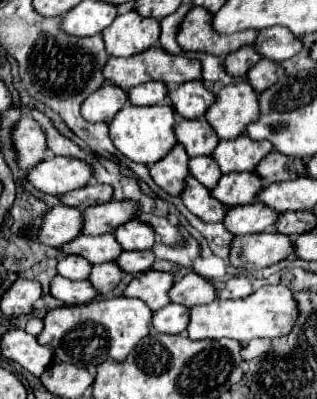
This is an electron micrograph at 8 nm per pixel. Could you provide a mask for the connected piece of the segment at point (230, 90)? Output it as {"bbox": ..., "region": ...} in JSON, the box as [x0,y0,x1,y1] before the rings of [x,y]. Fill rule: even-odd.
{"bbox":[205,82,259,140],"region":[[[249,82],[229,84],[217,92],[215,104],[205,112],[205,120],[213,126],[221,140],[237,138],[249,122],[259,114],[259,96]]]}

